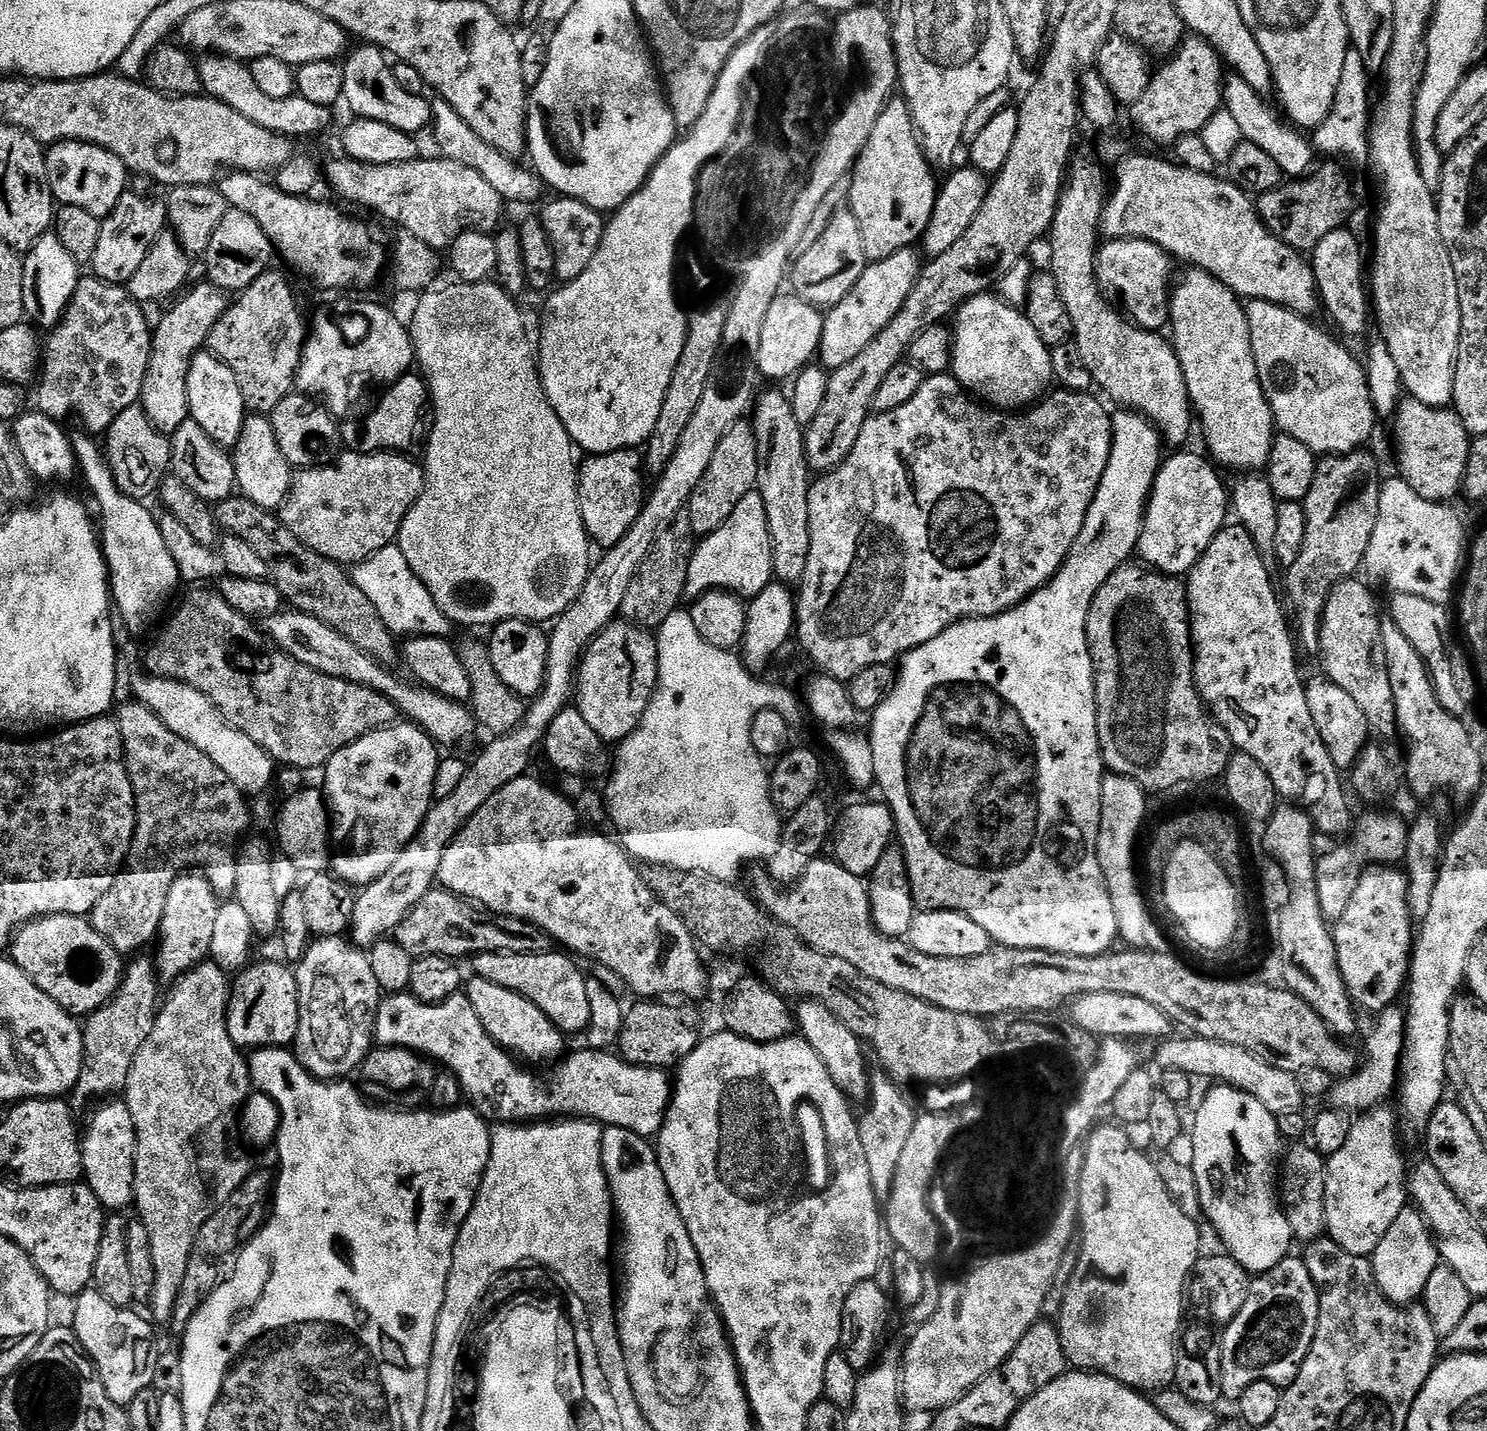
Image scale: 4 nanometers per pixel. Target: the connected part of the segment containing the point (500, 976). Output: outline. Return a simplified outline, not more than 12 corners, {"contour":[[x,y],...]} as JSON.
{"contour":[[483,952],[488,986],[559,1032],[587,1033],[589,977],[571,955]]}

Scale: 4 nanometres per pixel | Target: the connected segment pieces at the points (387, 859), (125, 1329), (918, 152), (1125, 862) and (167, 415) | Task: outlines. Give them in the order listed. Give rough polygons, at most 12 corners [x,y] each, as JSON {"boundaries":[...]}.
{"boundaries":[[[397,722],[328,759],[330,868],[394,866],[434,803],[438,745]],[[95,1290],[70,1327],[110,1402],[156,1376],[156,1332]],[[872,135],[850,172],[869,261],[913,247],[938,179],[915,135]],[[1105,775],[1098,862],[1118,936],[1144,946],[1152,932],[1136,881],[1136,835],[1149,797]],[[189,287],[157,324],[138,401],[165,434],[190,418],[190,362],[226,293]]]}

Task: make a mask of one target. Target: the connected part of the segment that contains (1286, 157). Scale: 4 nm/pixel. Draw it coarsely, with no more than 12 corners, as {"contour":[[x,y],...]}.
{"contour":[[1241,76],[1223,107],[1285,177],[1313,167],[1313,145]]}

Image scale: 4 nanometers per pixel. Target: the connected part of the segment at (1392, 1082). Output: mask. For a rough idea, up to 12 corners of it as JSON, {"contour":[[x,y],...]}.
{"contour":[[1375,1017],[1364,1056],[1333,1083],[1341,1110],[1371,1110],[1398,1088],[1404,1018]]}

